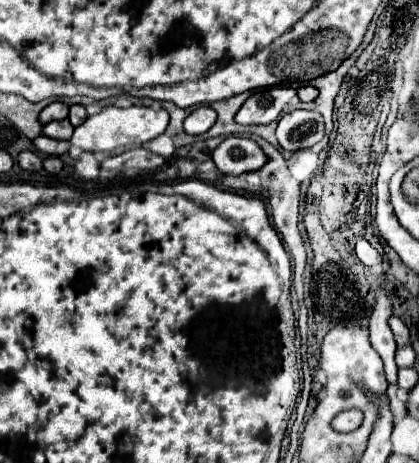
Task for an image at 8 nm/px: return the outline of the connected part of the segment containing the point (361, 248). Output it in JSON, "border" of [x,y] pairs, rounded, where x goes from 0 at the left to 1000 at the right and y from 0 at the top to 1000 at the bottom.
{"border":[[[859,518],[850,527],[850,553],[854,553],[854,562],[869,575],[902,575],[902,570],[912,570],[912,553],[874,518]]]}

